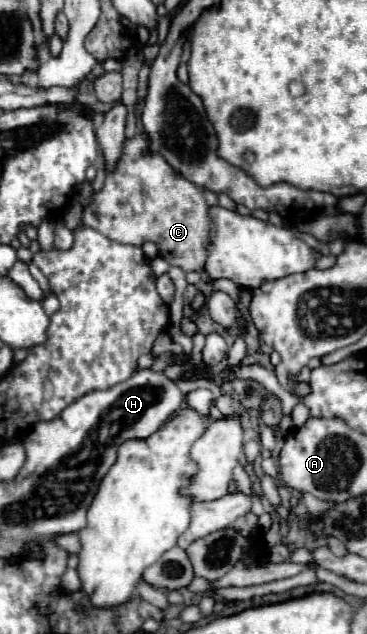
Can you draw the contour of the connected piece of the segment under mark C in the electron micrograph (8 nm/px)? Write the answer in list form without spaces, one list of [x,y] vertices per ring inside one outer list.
[[[143,130],[133,138],[125,138],[117,172],[107,172],[103,188],[83,208],[83,224],[119,244],[143,244],[151,240],[159,246],[161,258],[171,266],[179,266],[185,272],[203,270],[211,224],[203,190],[179,172],[173,172],[159,152],[149,152],[149,136]]]

